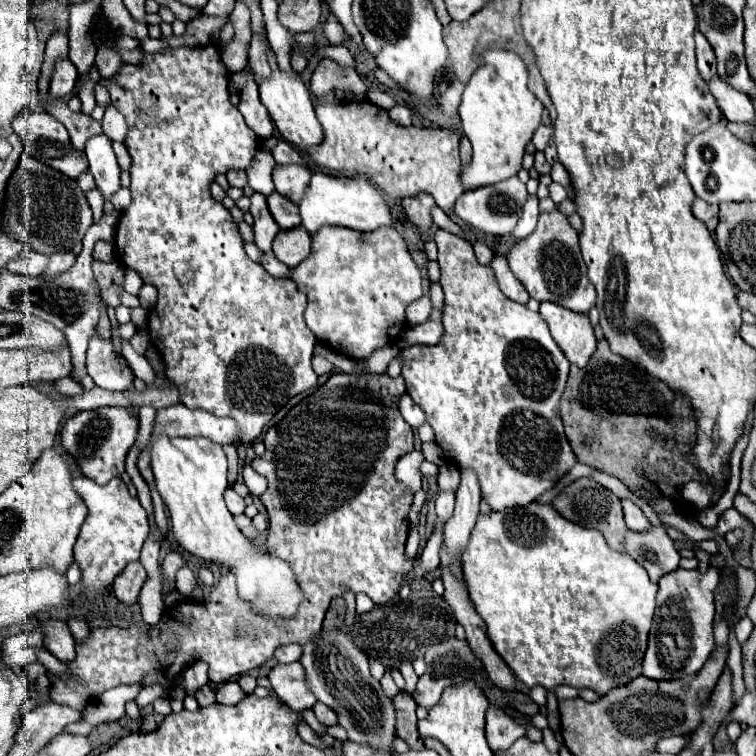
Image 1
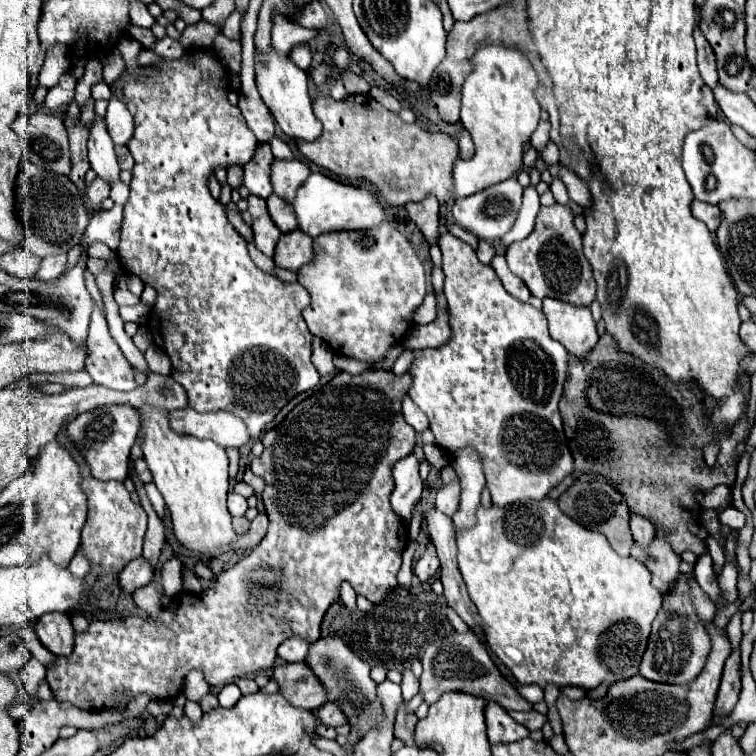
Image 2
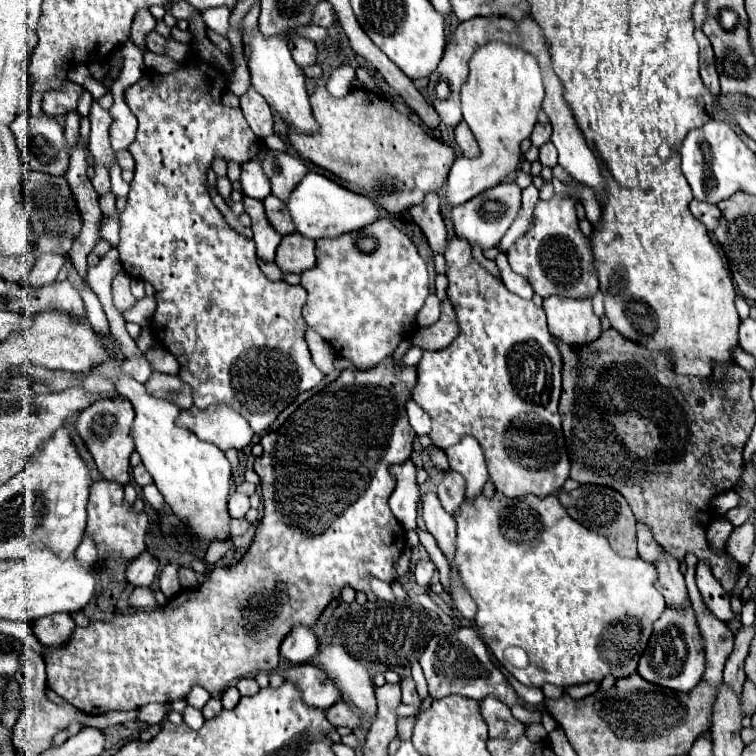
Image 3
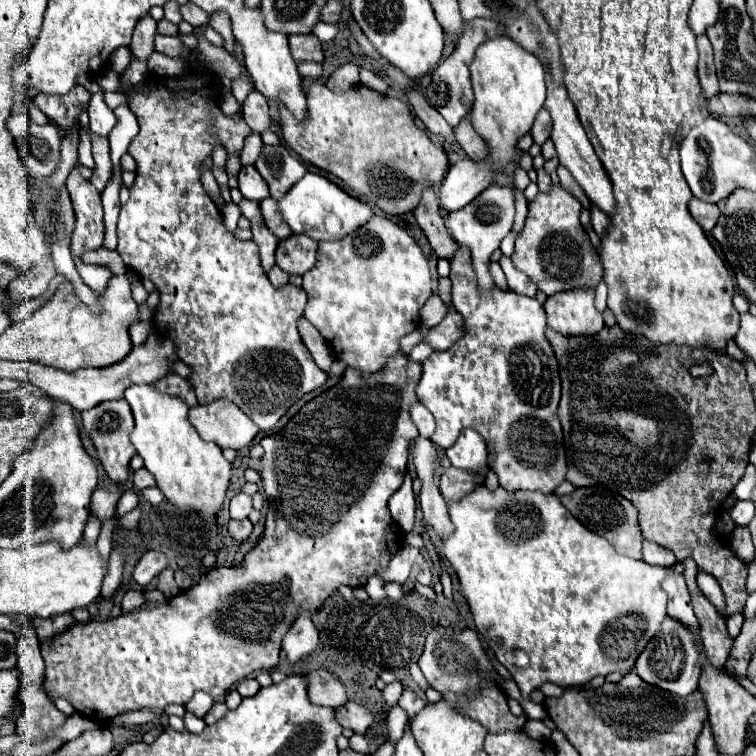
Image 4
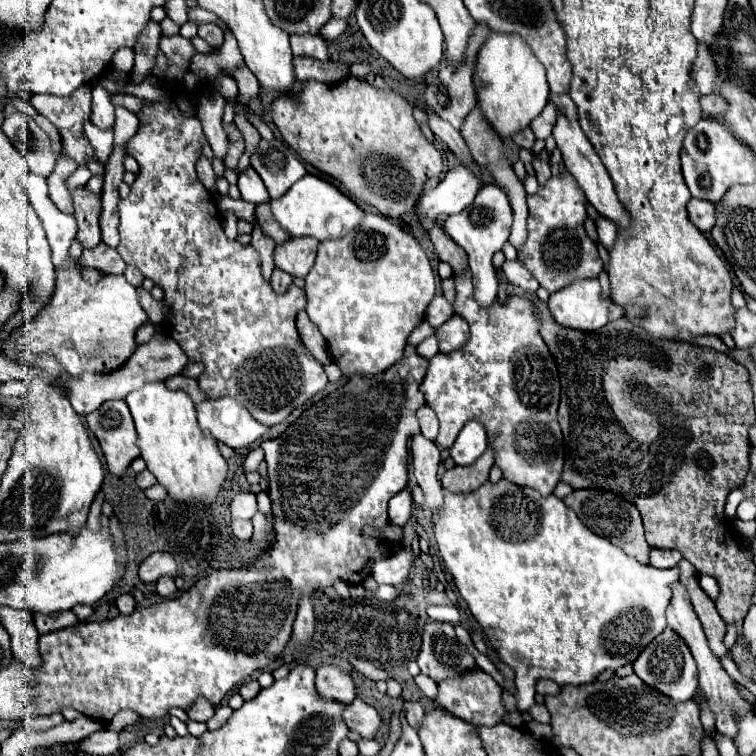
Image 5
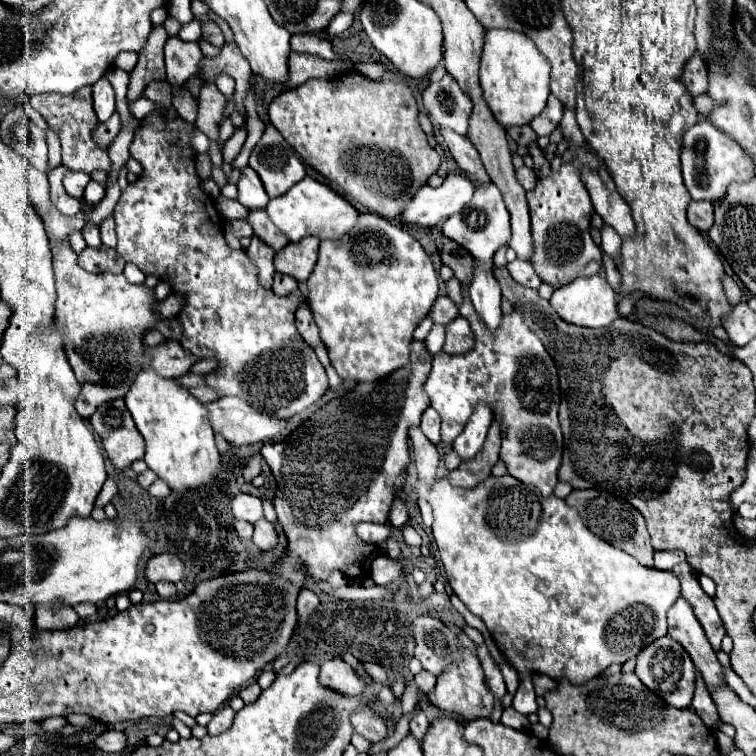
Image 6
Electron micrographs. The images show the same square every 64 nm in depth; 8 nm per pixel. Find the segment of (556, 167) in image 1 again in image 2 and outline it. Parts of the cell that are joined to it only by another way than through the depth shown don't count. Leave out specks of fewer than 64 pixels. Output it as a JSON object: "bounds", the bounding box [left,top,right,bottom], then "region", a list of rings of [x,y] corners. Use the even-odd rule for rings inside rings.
{"bounds":[560,166,592,210],"region":[[[560,166],[560,180],[566,184],[568,194],[570,194],[570,200],[578,202],[578,204],[580,204],[582,208],[586,208],[586,210],[592,206],[590,188],[588,188],[588,184],[586,184],[582,178],[578,178],[574,172],[572,172],[572,174],[566,172],[566,168]]]}

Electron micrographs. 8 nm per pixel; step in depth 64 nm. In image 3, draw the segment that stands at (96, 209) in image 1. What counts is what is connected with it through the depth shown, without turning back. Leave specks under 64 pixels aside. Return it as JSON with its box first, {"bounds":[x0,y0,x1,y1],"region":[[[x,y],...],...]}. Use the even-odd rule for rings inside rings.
{"bounds":[92,166,110,194],"region":[[[96,166],[96,174],[92,178],[92,186],[98,194],[104,194],[110,190],[110,176],[108,176],[108,170],[106,168],[100,168]]]}

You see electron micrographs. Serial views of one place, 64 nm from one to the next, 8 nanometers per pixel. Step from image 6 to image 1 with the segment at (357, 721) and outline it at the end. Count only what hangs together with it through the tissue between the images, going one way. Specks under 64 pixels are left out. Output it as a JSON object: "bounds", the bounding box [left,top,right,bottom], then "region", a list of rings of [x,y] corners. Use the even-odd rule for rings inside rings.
{"bounds":[312,702,338,726],"region":[[[318,702],[316,708],[312,708],[312,710],[314,710],[316,718],[318,718],[324,726],[334,726],[334,724],[338,724],[338,716],[336,716],[336,712],[334,712],[332,708],[328,708],[326,704]]]}

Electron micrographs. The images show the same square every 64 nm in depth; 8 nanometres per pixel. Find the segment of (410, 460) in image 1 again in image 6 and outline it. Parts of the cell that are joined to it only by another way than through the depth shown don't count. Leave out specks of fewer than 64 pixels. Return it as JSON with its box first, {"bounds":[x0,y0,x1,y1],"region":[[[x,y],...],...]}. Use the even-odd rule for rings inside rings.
{"bounds":[390,500,408,528],"region":[[[394,500],[394,506],[390,510],[390,524],[394,528],[402,528],[408,520],[408,512],[406,512],[406,506],[402,500]]]}

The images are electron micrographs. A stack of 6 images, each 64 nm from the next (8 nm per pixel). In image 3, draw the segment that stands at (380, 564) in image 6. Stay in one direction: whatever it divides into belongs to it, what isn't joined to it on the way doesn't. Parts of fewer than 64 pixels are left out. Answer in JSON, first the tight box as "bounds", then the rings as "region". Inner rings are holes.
{"bounds":[394,548,412,576],"region":[[[406,548],[404,552],[402,552],[402,556],[396,560],[396,564],[394,564],[394,568],[396,568],[396,574],[398,576],[404,576],[404,574],[408,574],[408,570],[410,570],[410,558],[412,558],[412,550],[410,548]]]}

